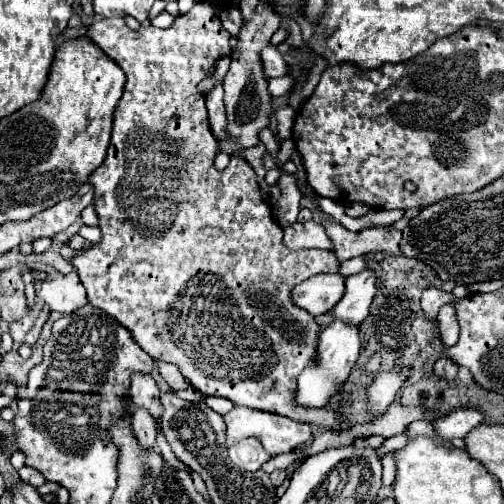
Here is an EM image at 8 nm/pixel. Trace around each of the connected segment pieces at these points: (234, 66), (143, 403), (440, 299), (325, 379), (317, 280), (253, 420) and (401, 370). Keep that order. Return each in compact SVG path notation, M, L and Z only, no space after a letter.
M264 1L256 5L252 19L242 21L238 43L232 47L232 53L230 53L232 63L222 83L224 85L224 107L226 107L226 117L228 117L228 125L226 125L228 139L224 143L220 143L218 139L218 153L222 149L226 155L230 155L230 153L236 153L238 149L248 149L248 147L258 145L260 143L258 133L270 123L270 113L272 113L270 99L272 97L266 89L266 77L264 77L262 63L260 63L260 49L270 45L270 37L278 27L280 27L280 15Z
M132 375L132 387L130 387L130 397L138 407L144 407L150 411L150 415L158 423L160 431L160 389L152 375Z
M426 287L424 293L422 293L422 309L424 309L426 317L436 319L440 307L450 303L452 299L454 299L452 293L446 293L446 291L438 289L438 287Z
M334 321L330 327L326 327L318 335L318 345L316 345L316 355L312 359L312 365L306 367L300 377L298 377L298 387L296 387L296 397L294 403L298 407L310 407L310 409L322 409L326 407L332 397L342 389L346 383L360 351L360 337L358 337L358 327L348 327L342 321Z
M314 275L292 289L292 301L310 315L322 315L330 311L344 295L342 275Z
M234 407L230 413L224 415L224 421L228 425L228 433L226 433L226 445L228 447L232 447L236 441L240 441L244 437L258 437L270 455L290 453L292 449L304 445L312 437L310 425L306 425L306 423L298 423L298 421L292 421L288 417L282 417L282 415L256 411L250 407Z
M398 365L390 371L378 373L366 391L366 411L372 417L384 415L410 375L412 375L412 365Z

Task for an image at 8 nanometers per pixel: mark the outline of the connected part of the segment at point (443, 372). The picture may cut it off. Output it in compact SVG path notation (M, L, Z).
M440 357L434 365L434 373L440 377L446 377L446 379L454 379L458 373L458 365L452 363L452 359L448 359L448 357Z

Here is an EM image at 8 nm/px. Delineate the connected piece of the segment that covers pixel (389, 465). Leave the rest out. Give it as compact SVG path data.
M387 453L381 459L381 462L382 462L383 486L384 487L391 486L396 475L396 461L392 453Z

